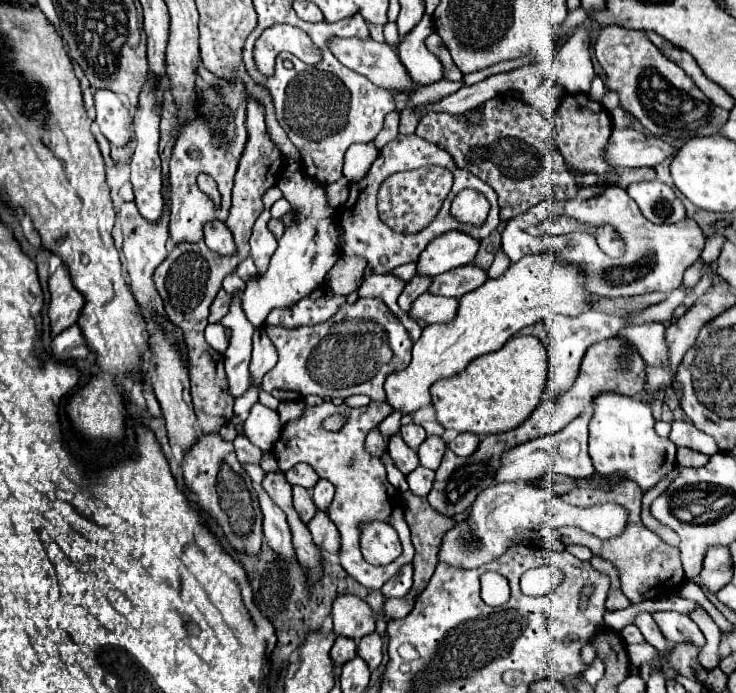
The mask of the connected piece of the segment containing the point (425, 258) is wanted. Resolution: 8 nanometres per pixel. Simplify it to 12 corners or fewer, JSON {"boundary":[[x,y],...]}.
{"boundary":[[461,230],[437,236],[419,256],[417,274],[471,264],[479,240]]}

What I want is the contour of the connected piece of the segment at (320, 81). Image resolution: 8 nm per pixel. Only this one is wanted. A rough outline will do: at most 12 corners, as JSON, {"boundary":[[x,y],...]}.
{"boundary":[[327,50],[293,74],[249,76],[271,94],[303,172],[343,178],[393,94]]}

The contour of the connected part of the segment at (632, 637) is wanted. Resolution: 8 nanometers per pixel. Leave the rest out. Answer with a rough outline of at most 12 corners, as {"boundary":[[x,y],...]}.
{"boundary":[[633,624],[621,630],[627,644],[643,642],[643,634]]}

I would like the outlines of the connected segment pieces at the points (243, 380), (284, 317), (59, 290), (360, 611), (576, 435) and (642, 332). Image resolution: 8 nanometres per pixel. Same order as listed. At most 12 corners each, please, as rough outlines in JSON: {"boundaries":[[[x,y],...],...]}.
{"boundaries":[[[241,290],[233,292],[221,320],[233,330],[225,356],[229,394],[251,386],[255,326],[241,310]],[[319,286],[293,308],[273,310],[265,326],[315,326],[346,297]],[[65,266],[49,278],[51,336],[77,322],[83,296]],[[357,596],[333,602],[333,632],[359,642],[375,630],[373,610]],[[587,418],[515,446],[497,482],[541,472],[587,478]],[[625,326],[629,342],[649,366],[665,366],[665,326]]]}

